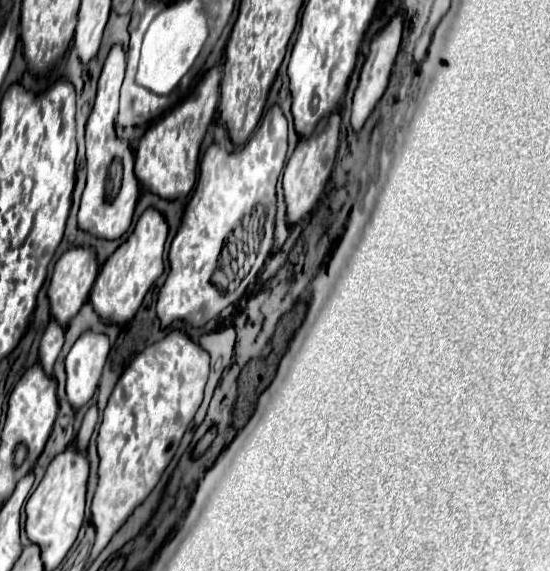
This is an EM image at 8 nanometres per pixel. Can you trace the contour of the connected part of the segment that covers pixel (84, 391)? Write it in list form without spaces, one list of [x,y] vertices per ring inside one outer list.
[[[88,329],[76,339],[70,353],[66,355],[66,393],[74,409],[92,399],[108,351],[108,337],[104,333],[94,333]]]

